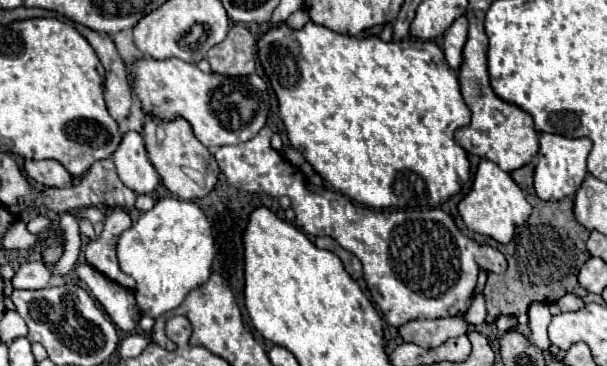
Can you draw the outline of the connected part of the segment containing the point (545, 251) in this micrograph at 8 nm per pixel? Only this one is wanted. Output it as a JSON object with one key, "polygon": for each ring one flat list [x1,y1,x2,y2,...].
{"polygon":[[527,163,511,173,515,183,519,187,525,187,525,197,533,205,533,213,527,219,525,227,519,229,519,233,513,237,509,245,495,243,495,247,505,255,509,269,499,277,495,285,487,277,483,295,487,303,489,321,495,321,499,315,525,313,529,303,533,301,553,303,567,293,573,293,577,297,587,295,587,291,583,291,583,287,577,283,577,273,581,265,589,259,589,253,585,249,589,231,575,221,571,197,565,197,561,201,541,201,533,191,531,175,533,175,533,163]]}

